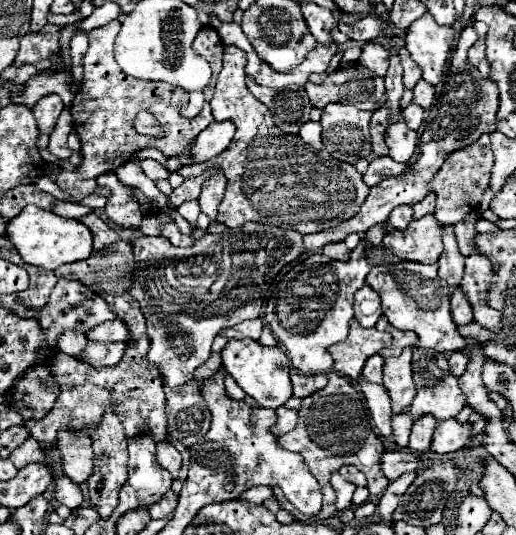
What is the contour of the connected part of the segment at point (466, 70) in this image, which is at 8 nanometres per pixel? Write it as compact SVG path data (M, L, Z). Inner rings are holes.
M473 24L465 26L459 40L457 40L455 52L451 56L447 76L443 78L443 88L437 88L435 104L431 104L431 108L425 114L417 162L411 168L407 168L407 172L403 172L403 176L387 178L387 180L379 182L375 188L371 188L363 208L351 220L345 220L339 226L317 232L317 234L305 234L303 236L303 246L305 246L307 254L321 250L329 242L341 242L351 232L365 232L371 226L385 222L387 216L391 214L391 210L399 204L415 204L415 202L423 200L429 194L431 180L435 178L435 174L439 172L441 164L447 160L449 154L477 142L483 132L493 132L495 130L499 90L497 88L485 88L487 82L491 82L491 80L479 78L479 70L475 66L471 66L469 60L467 60L467 50L473 46L475 40L477 40L477 32L475 32ZM459 80L463 80L463 84L459 84Z

